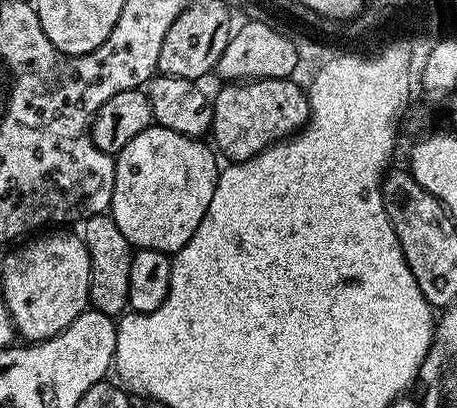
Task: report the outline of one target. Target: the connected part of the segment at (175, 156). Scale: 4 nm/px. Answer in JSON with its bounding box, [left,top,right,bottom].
[109,124,221,252]

